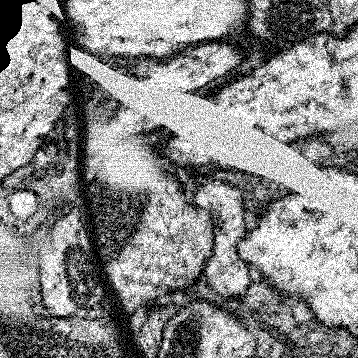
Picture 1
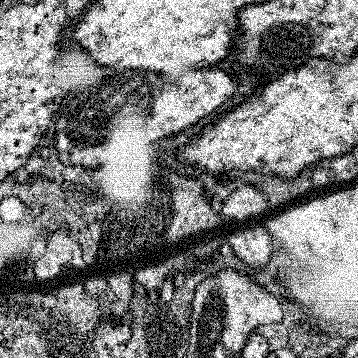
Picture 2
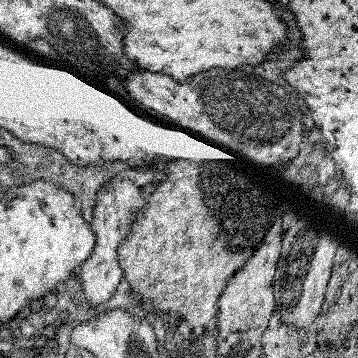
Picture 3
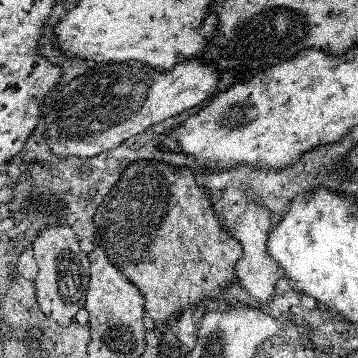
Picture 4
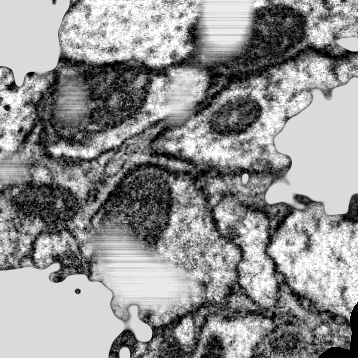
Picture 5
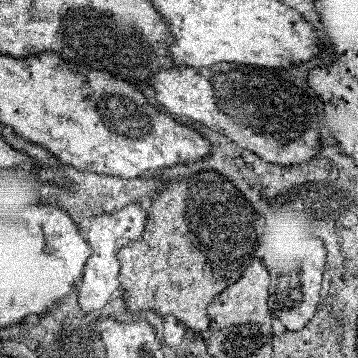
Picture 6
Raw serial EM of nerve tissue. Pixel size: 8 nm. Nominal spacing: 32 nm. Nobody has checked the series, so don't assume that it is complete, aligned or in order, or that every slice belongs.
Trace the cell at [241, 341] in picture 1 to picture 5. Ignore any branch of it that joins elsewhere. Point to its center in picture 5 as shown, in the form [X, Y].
[226, 348]

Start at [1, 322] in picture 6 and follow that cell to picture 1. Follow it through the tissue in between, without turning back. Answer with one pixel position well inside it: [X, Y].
[311, 243]

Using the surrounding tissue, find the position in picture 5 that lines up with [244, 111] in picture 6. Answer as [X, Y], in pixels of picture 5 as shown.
[113, 111]

